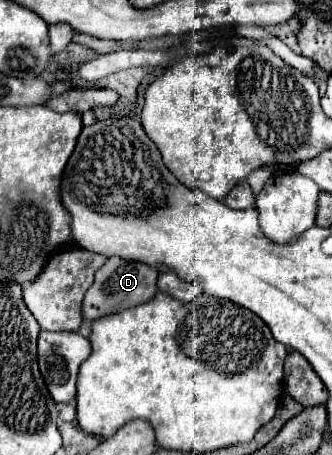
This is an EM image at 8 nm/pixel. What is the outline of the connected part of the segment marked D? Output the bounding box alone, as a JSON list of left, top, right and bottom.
[83,258,157,322]

